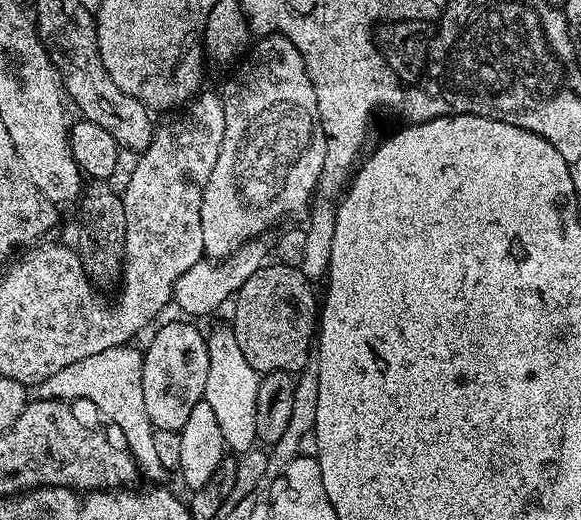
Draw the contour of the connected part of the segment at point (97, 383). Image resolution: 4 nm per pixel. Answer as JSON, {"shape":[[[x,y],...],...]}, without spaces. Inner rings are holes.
{"shape":[[[134,345],[104,349],[104,353],[96,353],[92,357],[84,357],[84,361],[72,361],[60,373],[52,373],[48,381],[37,384],[36,395],[39,399],[57,399],[59,401],[75,401],[83,399],[91,403],[106,419],[111,419],[123,435],[125,446],[138,463],[143,476],[146,475],[151,484],[162,485],[167,482],[168,469],[160,461],[156,450],[156,428],[148,417],[148,409],[144,409],[144,381],[142,380],[143,352]]]}

